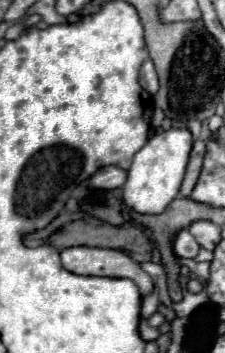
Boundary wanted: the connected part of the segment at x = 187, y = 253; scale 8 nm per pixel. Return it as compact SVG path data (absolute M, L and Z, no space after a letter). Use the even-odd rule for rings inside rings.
M180 230L178 236L174 238L174 254L178 258L196 258L198 250L200 250L200 246L192 238L192 234L188 230Z

